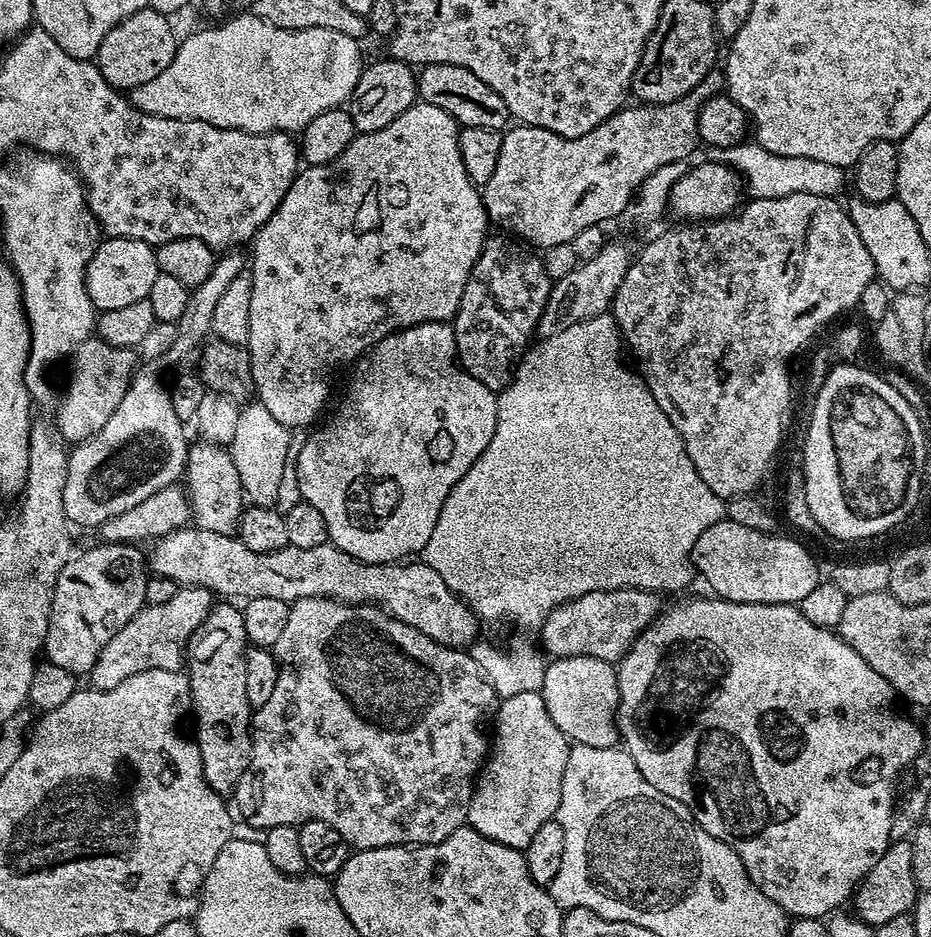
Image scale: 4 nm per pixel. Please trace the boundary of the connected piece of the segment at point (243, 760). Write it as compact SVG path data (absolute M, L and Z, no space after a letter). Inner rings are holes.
M220 602L213 606L210 614L202 622L202 626L198 626L198 630L192 635L186 653L188 659L186 675L192 691L190 708L193 713L196 711L194 739L196 745L200 747L204 777L211 788L221 794L231 793L235 789L236 783L248 769L248 763L252 757L254 709L250 706L250 698L246 698L246 654L249 647L243 611L235 603Z

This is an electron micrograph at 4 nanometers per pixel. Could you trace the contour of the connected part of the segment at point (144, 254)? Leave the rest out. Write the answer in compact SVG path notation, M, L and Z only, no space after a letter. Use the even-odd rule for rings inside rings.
M114 236L101 239L96 245L96 252L86 266L84 285L97 313L122 310L122 306L148 299L150 290L154 287L154 278L158 278L160 272L156 261L156 248L153 245Z

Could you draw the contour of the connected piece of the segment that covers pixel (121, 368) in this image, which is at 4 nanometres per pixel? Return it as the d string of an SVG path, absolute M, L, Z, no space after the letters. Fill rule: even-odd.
M93 334L80 343L71 357L72 369L68 372L68 385L60 400L55 423L65 441L89 440L106 422L110 422L114 410L118 410L126 390L132 384L132 376L138 367L138 356L133 349L117 344L107 344L99 335Z

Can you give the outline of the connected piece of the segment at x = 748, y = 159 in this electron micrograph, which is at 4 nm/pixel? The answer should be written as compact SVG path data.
M755 142L735 144L729 148L708 148L706 154L711 163L724 164L740 173L747 195L758 200L786 198L786 194L822 194L836 198L844 188L845 169L830 166L830 162L817 162L814 158L786 158L782 154L770 154L770 150Z

